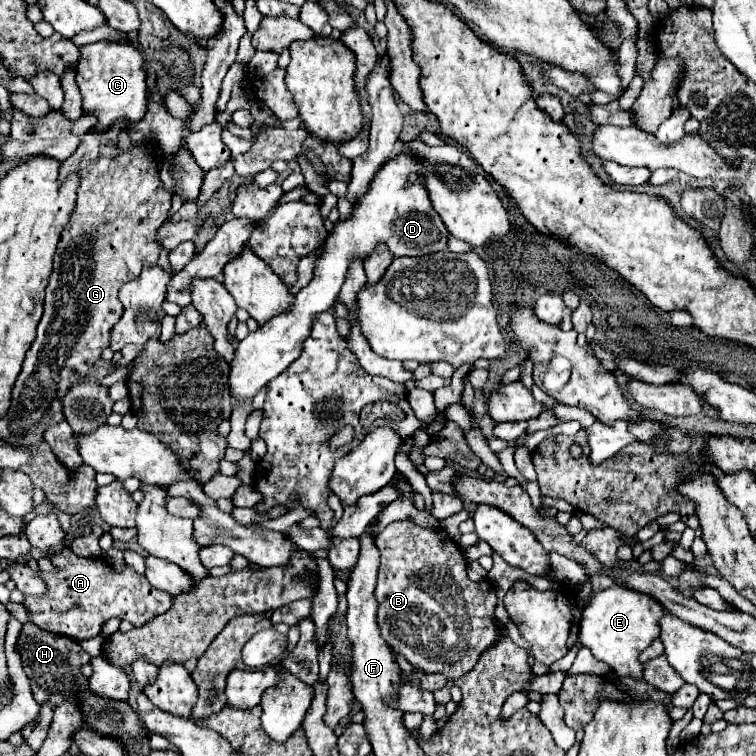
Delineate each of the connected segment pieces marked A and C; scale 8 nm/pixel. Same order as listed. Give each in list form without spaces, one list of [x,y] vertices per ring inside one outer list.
[[[66,548],[52,564],[58,568],[56,574],[42,572],[40,578],[48,586],[48,596],[40,600],[24,602],[30,612],[30,620],[48,632],[70,636],[76,640],[90,640],[100,634],[100,628],[110,618],[130,620],[136,628],[144,626],[154,616],[172,608],[172,598],[148,584],[146,576],[126,568],[118,574],[106,560],[84,560]]]
[[[100,40],[80,48],[80,60],[76,64],[76,82],[84,98],[84,112],[98,116],[94,132],[102,132],[114,120],[126,118],[138,122],[146,112],[146,70],[144,56],[132,46],[132,42]]]

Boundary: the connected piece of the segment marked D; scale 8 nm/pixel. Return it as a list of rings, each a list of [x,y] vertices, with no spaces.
[[[406,152],[398,154],[384,168],[380,168],[372,180],[370,192],[364,194],[360,204],[352,208],[350,218],[336,222],[334,230],[328,234],[324,252],[314,268],[314,276],[310,284],[296,294],[294,306],[286,314],[268,320],[268,324],[260,326],[256,332],[250,332],[244,340],[238,342],[228,376],[230,396],[238,406],[246,400],[252,400],[264,386],[268,386],[270,380],[282,374],[292,364],[292,360],[296,360],[296,356],[300,356],[300,348],[312,326],[312,316],[332,308],[332,300],[338,298],[340,284],[344,284],[348,264],[354,256],[366,258],[378,242],[386,242],[394,256],[424,256],[440,252],[448,246],[448,230],[440,216],[436,216],[428,200],[428,192],[424,192],[422,180],[404,188],[406,178],[420,168],[422,164]]]

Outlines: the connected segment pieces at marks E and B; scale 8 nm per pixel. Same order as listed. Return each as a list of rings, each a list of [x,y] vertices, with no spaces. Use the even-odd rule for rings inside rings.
[[[550,552],[550,556],[554,566],[552,574],[556,574],[562,584],[575,589],[577,595],[588,602],[582,610],[580,620],[580,644],[586,646],[594,654],[594,658],[606,662],[618,676],[642,678],[642,664],[638,662],[638,654],[660,636],[658,620],[664,614],[664,608],[660,608],[660,604],[656,604],[656,600],[652,600],[650,596],[622,586],[610,586],[600,592],[591,592],[592,582],[586,576],[584,568],[580,568],[574,560],[560,556],[558,552]]]
[[[412,520],[392,522],[376,534],[376,548],[380,550],[374,592],[378,602],[376,620],[386,644],[426,674],[440,672],[448,680],[456,680],[470,672],[480,656],[502,638],[502,630],[494,620],[498,598],[492,582],[472,582],[466,576],[466,558],[442,528],[420,528]]]

